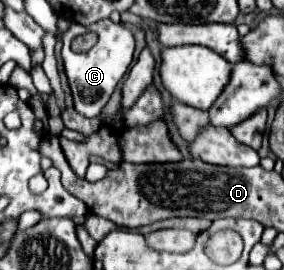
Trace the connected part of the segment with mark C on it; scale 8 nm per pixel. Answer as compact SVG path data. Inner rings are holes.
M102 19L98 23L92 23L90 27L82 27L78 23L72 23L70 29L62 37L64 49L62 49L62 61L64 61L64 73L68 77L68 85L72 89L72 99L74 99L74 109L84 115L84 117L98 117L102 113L102 107L110 99L116 83L130 68L135 50L135 39L132 33L118 25L112 23L110 19ZM96 31L98 33L98 43L88 51L88 53L74 53L70 49L70 43L76 35Z

